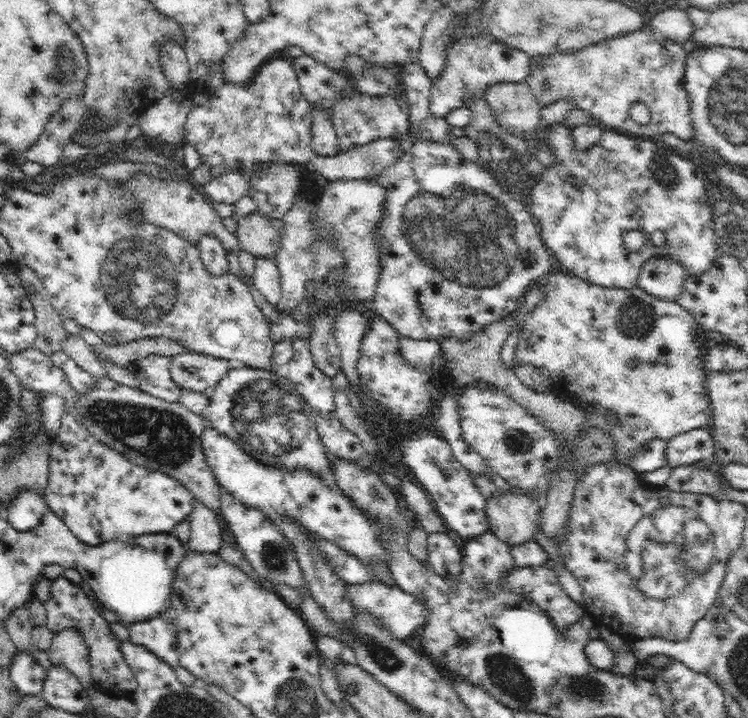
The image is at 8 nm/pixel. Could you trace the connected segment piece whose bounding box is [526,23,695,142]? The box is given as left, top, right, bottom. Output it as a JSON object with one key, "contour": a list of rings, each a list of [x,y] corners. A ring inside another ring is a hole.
{"contour":[[[646,23],[642,28],[630,34],[622,34],[612,39],[588,44],[586,48],[580,48],[572,54],[536,57],[536,61],[530,62],[530,76],[526,78],[526,82],[542,107],[560,99],[568,99],[574,102],[575,107],[590,113],[598,122],[604,122],[626,134],[657,139],[658,135],[669,132],[682,140],[695,142],[690,118],[690,103],[684,80],[687,54],[682,43],[670,42],[655,36]],[[636,102],[644,103],[651,111],[651,119],[645,125],[637,124],[630,117],[630,107]]]}

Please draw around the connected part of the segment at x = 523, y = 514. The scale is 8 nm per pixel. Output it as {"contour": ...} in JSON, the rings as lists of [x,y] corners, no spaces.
{"contour":[[[512,485],[508,492],[498,494],[498,499],[486,502],[489,532],[511,547],[535,538],[540,524],[542,499],[533,498]]]}

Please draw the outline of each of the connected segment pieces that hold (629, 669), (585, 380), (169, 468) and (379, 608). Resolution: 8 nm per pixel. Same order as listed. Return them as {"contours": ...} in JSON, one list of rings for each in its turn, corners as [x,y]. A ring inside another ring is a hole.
{"contours":[[[[597,626],[599,637],[614,652],[614,666],[610,671],[614,675],[632,676],[638,666],[638,660],[633,654],[629,640],[625,640],[622,636],[613,633],[608,627]]],[[[562,272],[552,273],[549,278],[544,279],[544,291],[546,291],[546,298],[534,306],[534,310],[518,324],[519,327],[519,341],[515,346],[515,353],[513,357],[512,369],[518,364],[530,363],[539,368],[544,368],[550,371],[550,379],[552,379],[552,386],[554,394],[578,404],[578,407],[584,410],[584,427],[598,427],[604,429],[606,433],[610,433],[610,437],[616,443],[615,460],[623,466],[629,466],[630,458],[633,452],[640,446],[645,445],[646,442],[653,438],[660,438],[668,442],[671,438],[682,434],[683,432],[690,432],[696,428],[709,427],[713,422],[710,399],[707,395],[707,387],[705,382],[706,370],[702,360],[702,347],[696,343],[694,338],[696,321],[690,315],[690,312],[679,305],[677,301],[670,302],[666,300],[658,300],[651,294],[644,292],[640,287],[634,288],[608,288],[592,284],[588,281],[582,280],[579,276],[569,276]],[[610,412],[616,413],[616,422],[607,422],[605,416]]],[[[108,376],[96,378],[94,386],[82,394],[78,394],[78,402],[74,404],[78,411],[78,419],[88,427],[94,437],[106,443],[106,445],[118,450],[135,464],[146,466],[146,468],[162,471],[164,474],[179,480],[193,494],[196,501],[220,513],[221,491],[212,469],[206,463],[206,456],[202,450],[201,434],[204,430],[202,416],[196,414],[179,402],[166,402],[151,394],[144,392],[138,387],[124,386]]],[[[377,579],[366,584],[347,584],[346,595],[352,601],[355,613],[370,613],[382,621],[382,625],[398,639],[405,639],[410,636],[418,626],[422,626],[428,614],[426,602],[418,600],[413,594],[408,594],[398,586],[388,586]]]]}

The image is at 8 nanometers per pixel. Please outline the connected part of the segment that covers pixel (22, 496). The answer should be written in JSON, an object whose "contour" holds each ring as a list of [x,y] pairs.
{"contour":[[[20,489],[6,503],[4,516],[8,524],[21,534],[31,533],[49,510],[44,496],[44,492],[34,489]]]}

